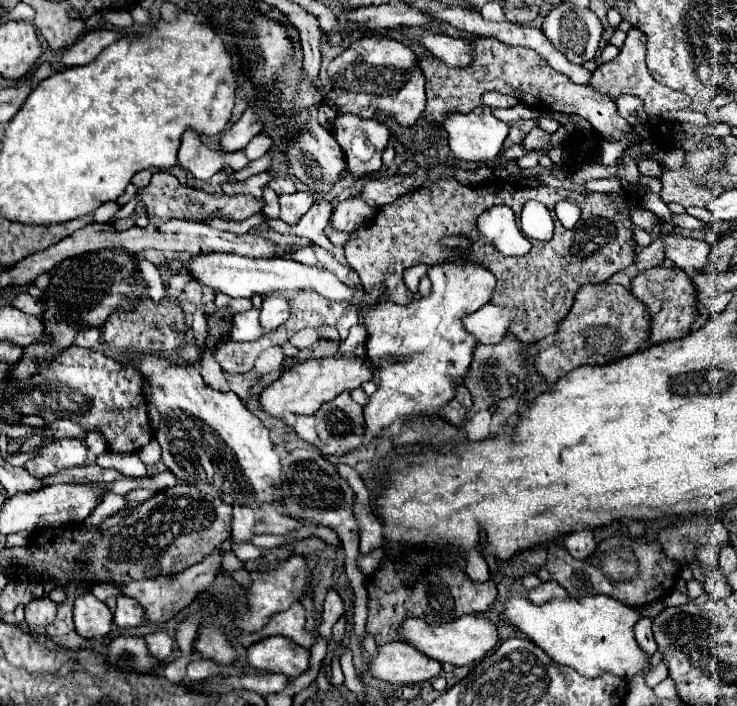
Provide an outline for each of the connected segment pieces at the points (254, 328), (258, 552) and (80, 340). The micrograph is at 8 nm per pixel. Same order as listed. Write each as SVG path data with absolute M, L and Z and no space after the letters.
M259 309L243 311L235 315L235 323L231 329L231 339L233 341L255 341L265 335L263 325L259 323Z
M243 543L243 547L237 551L237 557L241 561L251 561L251 559L259 559L265 553L265 549L255 547L253 543Z
M87 329L87 331L81 331L77 335L77 345L81 347L89 347L89 349L95 349L99 347L99 337L101 337L101 331L99 329Z

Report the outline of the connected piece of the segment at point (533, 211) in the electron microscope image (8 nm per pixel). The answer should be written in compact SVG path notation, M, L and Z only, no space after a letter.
M527 201L521 211L521 231L529 239L547 241L553 235L553 219L545 205L539 201Z

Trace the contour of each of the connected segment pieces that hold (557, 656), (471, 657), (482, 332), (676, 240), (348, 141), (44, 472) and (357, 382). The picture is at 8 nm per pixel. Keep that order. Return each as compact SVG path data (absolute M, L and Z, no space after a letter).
M513 593L503 607L507 621L537 643L555 663L573 667L585 677L615 673L631 681L631 677L649 663L647 655L639 649L633 637L633 625L639 621L637 611L609 595L549 599L543 605L535 605L527 597Z
M407 615L395 631L405 643L415 647L423 655L427 655L431 659L439 659L439 663L453 663L453 665L469 665L473 661L480 661L497 643L495 625L489 623L487 619L475 617L475 615L463 615L463 617L453 619L449 623L443 623L443 625L429 625L423 619Z
M493 303L483 305L479 311L467 315L463 325L475 335L479 343L501 343L515 321L523 321L527 311L523 307L495 307Z
M663 233L665 255L675 263L675 267L687 273L699 273L709 267L711 245L707 241L697 241L677 233Z
M345 113L335 117L333 131L345 151L347 169L355 179L381 169L381 151L389 141L387 125Z
M57 439L51 445L43 447L39 455L29 459L25 463L25 469L31 473L31 477L45 481L47 477L57 475L59 471L85 465L87 451L89 449L81 439Z
M361 357L311 359L305 363L293 365L273 385L265 387L259 397L259 405L261 405L261 411L277 419L283 419L287 415L315 415L323 403L333 401L343 391L353 391L361 387L361 383L371 381L371 377L373 377L371 365Z

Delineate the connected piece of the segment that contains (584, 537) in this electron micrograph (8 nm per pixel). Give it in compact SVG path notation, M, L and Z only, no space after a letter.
M589 529L567 533L565 539L563 539L563 543L565 543L565 549L575 559L587 559L595 551L595 547L597 547L597 543L593 539L593 531L589 531Z

